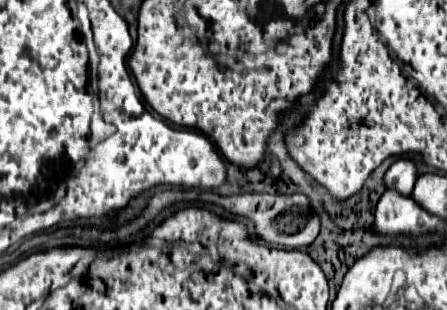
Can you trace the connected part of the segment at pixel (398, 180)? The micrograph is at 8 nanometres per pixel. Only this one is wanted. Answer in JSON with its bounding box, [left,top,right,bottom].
[385,159,417,195]

